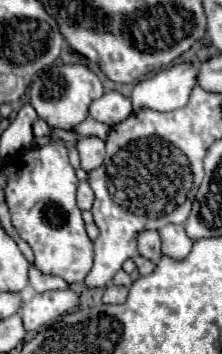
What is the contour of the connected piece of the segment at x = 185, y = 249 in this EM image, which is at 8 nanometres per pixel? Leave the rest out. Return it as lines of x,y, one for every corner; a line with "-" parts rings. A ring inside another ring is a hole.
165,225
159,235
163,241
163,255
171,259
185,259
189,255
193,241
187,237
183,225

